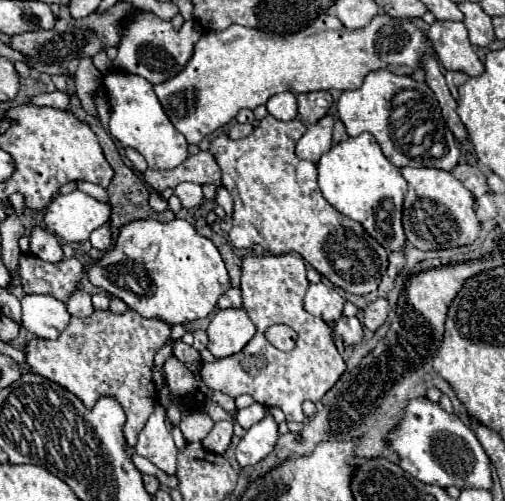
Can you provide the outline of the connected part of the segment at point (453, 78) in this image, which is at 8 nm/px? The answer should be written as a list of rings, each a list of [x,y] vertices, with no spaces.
[[[446,71],[446,83],[452,91],[454,97],[458,97],[458,87],[464,85],[468,81],[468,75],[466,73],[458,73],[458,71]]]

